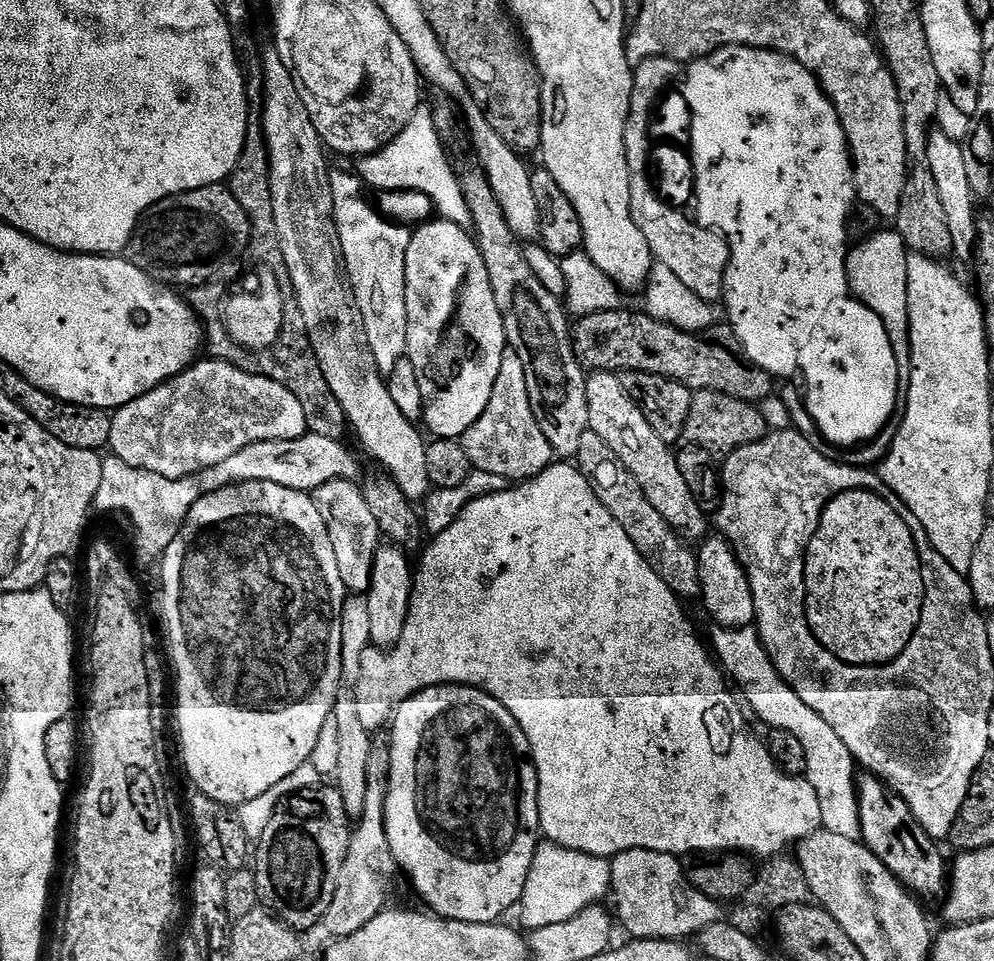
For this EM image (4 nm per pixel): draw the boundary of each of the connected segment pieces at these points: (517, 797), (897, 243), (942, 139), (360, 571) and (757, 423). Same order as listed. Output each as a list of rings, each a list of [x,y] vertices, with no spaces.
[[[441,686],[427,688],[425,692],[404,700],[396,709],[391,721],[390,735],[390,778],[386,794],[386,838],[390,838],[390,850],[394,854],[397,865],[412,879],[416,892],[425,900],[427,907],[435,915],[444,916],[447,920],[458,922],[474,922],[475,924],[495,924],[508,911],[515,909],[520,903],[526,878],[530,874],[530,866],[534,862],[534,854],[542,840],[540,815],[538,814],[538,774],[532,764],[532,754],[528,751],[528,739],[522,734],[522,726],[490,694],[480,692],[467,686]]]
[[[881,230],[867,238],[861,239],[855,245],[856,256],[852,256],[852,284],[856,284],[856,292],[888,320],[888,332],[892,332],[892,344],[896,344],[896,356],[900,356],[898,361],[898,371],[902,377],[902,386],[907,388],[912,381],[912,362],[911,362],[911,342],[908,335],[908,316],[907,316],[907,260],[910,255],[908,248],[905,247],[902,237],[896,230]]]
[[[942,131],[931,133],[926,146],[926,158],[929,168],[934,174],[935,185],[938,186],[939,198],[943,203],[943,210],[950,226],[953,248],[951,255],[960,260],[971,261],[976,255],[976,241],[978,239],[978,215],[976,216],[977,197],[972,191],[970,174],[966,174],[966,162],[969,157],[962,147],[961,141],[951,140]]]
[[[350,480],[326,482],[318,486],[311,497],[318,506],[318,514],[322,514],[322,522],[326,522],[330,546],[334,546],[334,559],[338,561],[338,574],[342,574],[345,589],[352,594],[367,593],[376,551],[382,546],[382,537],[374,513],[370,506],[366,506],[361,485]]]
[[[714,390],[693,392],[690,402],[690,418],[686,418],[683,439],[689,445],[711,452],[720,458],[727,458],[734,450],[750,446],[768,435],[766,418],[762,418],[759,407],[747,404],[733,396],[723,396]]]

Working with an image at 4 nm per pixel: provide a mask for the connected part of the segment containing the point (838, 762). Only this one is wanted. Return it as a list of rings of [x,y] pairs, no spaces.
[[[716,626],[716,627],[713,627],[711,630],[713,631],[712,632],[712,640],[710,639],[711,651],[714,653],[715,659],[717,661],[719,661],[719,663],[722,665],[723,671],[725,673],[727,673],[727,675],[729,677],[731,677],[731,679],[733,676],[733,678],[736,679],[737,686],[740,687],[742,691],[744,691],[745,697],[743,696],[743,699],[746,701],[746,704],[747,704],[746,699],[748,699],[749,705],[747,704],[747,707],[750,709],[750,712],[751,712],[750,707],[752,707],[753,714],[756,715],[757,718],[760,719],[762,723],[768,724],[767,727],[769,729],[777,728],[778,730],[786,730],[786,734],[794,734],[794,738],[798,738],[798,742],[802,742],[802,750],[806,750],[806,779],[808,779],[808,781],[810,782],[810,786],[814,786],[814,794],[816,795],[816,804],[818,806],[822,806],[822,828],[823,828],[823,831],[829,832],[830,834],[839,834],[841,836],[841,838],[850,838],[851,840],[860,840],[860,819],[858,818],[858,802],[856,801],[856,781],[857,781],[857,776],[858,776],[858,765],[857,765],[856,761],[852,759],[852,755],[850,754],[850,750],[846,750],[846,742],[842,742],[842,738],[838,738],[838,734],[834,734],[834,729],[832,729],[832,727],[828,723],[826,723],[826,721],[824,719],[822,719],[822,714],[814,714],[814,710],[810,710],[810,706],[806,706],[806,702],[802,702],[802,698],[798,698],[798,694],[794,694],[794,690],[789,686],[789,684],[787,684],[787,682],[785,682],[785,680],[782,679],[781,676],[778,675],[778,673],[776,673],[776,668],[772,665],[771,658],[769,658],[768,655],[766,654],[766,650],[764,649],[764,643],[762,643],[760,641],[760,634],[759,634],[759,632],[756,631],[755,627],[721,628],[719,626]]]

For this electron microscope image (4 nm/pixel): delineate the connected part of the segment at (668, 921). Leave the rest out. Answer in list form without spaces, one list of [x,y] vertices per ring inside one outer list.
[[[626,850],[622,854],[611,857],[612,891],[610,900],[616,903],[614,916],[629,932],[632,940],[675,940],[683,941],[683,936],[695,937],[697,933],[706,930],[712,923],[722,920],[722,904],[707,897],[696,889],[685,876],[685,868],[677,857],[668,852],[654,850]]]

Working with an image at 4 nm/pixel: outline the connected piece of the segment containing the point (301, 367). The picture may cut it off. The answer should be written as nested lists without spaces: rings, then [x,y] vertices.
[[[281,335],[279,341],[272,347],[260,351],[244,348],[229,338],[217,339],[215,344],[217,348],[217,352],[214,352],[215,359],[225,360],[226,363],[233,364],[246,374],[270,378],[274,382],[286,386],[286,390],[290,390],[290,394],[294,394],[294,398],[298,398],[298,402],[302,402],[302,414],[306,414],[308,432],[338,441],[343,441],[344,435],[349,435],[350,425],[346,414],[342,410],[338,398],[334,398],[334,394],[322,374],[322,366],[314,354],[314,346],[310,346],[310,342],[303,335]]]

